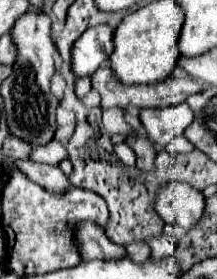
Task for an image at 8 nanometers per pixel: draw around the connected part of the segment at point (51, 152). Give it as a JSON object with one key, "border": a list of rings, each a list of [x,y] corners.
{"border":[[[49,142],[47,146],[37,146],[29,154],[29,160],[35,160],[39,164],[51,164],[51,166],[57,166],[63,158],[67,158],[67,148],[61,142]]]}

